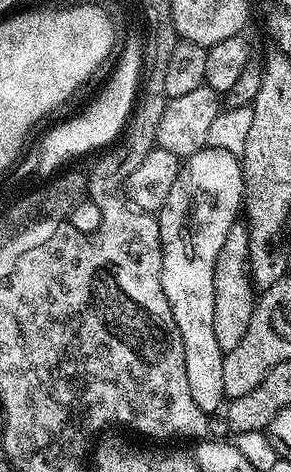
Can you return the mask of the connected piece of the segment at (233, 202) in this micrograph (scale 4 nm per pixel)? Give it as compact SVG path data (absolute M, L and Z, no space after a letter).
M201 147L195 155L185 156L178 168L176 185L172 185L172 193L168 193L168 201L158 212L158 228L162 242L162 284L164 297L168 297L168 305L172 309L172 317L176 317L176 329L180 329L180 337L184 341L184 370L188 373L188 386L192 388L192 401L200 405L207 413L223 406L224 393L224 352L216 342L216 333L212 329L212 269L216 269L216 256L220 254L228 233L234 223L239 222L240 212L244 207L242 189L242 165L239 156L228 153L228 149Z

